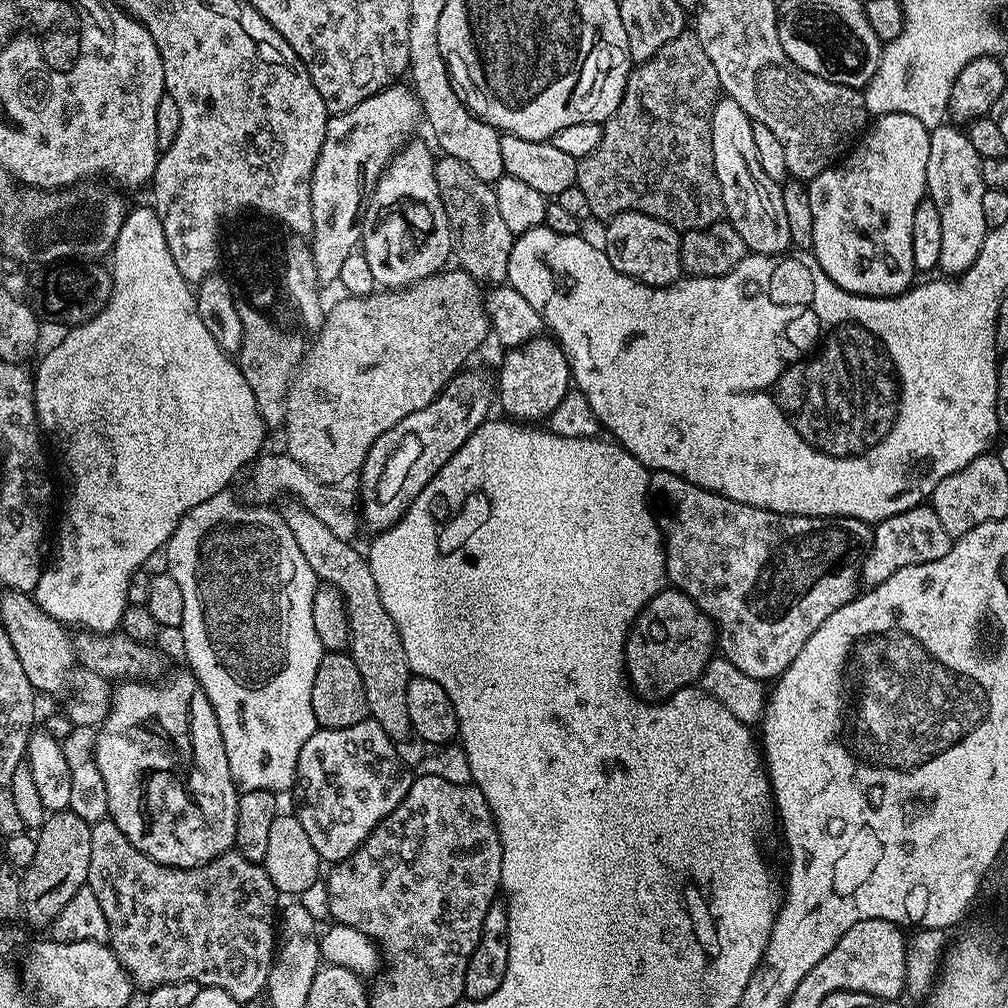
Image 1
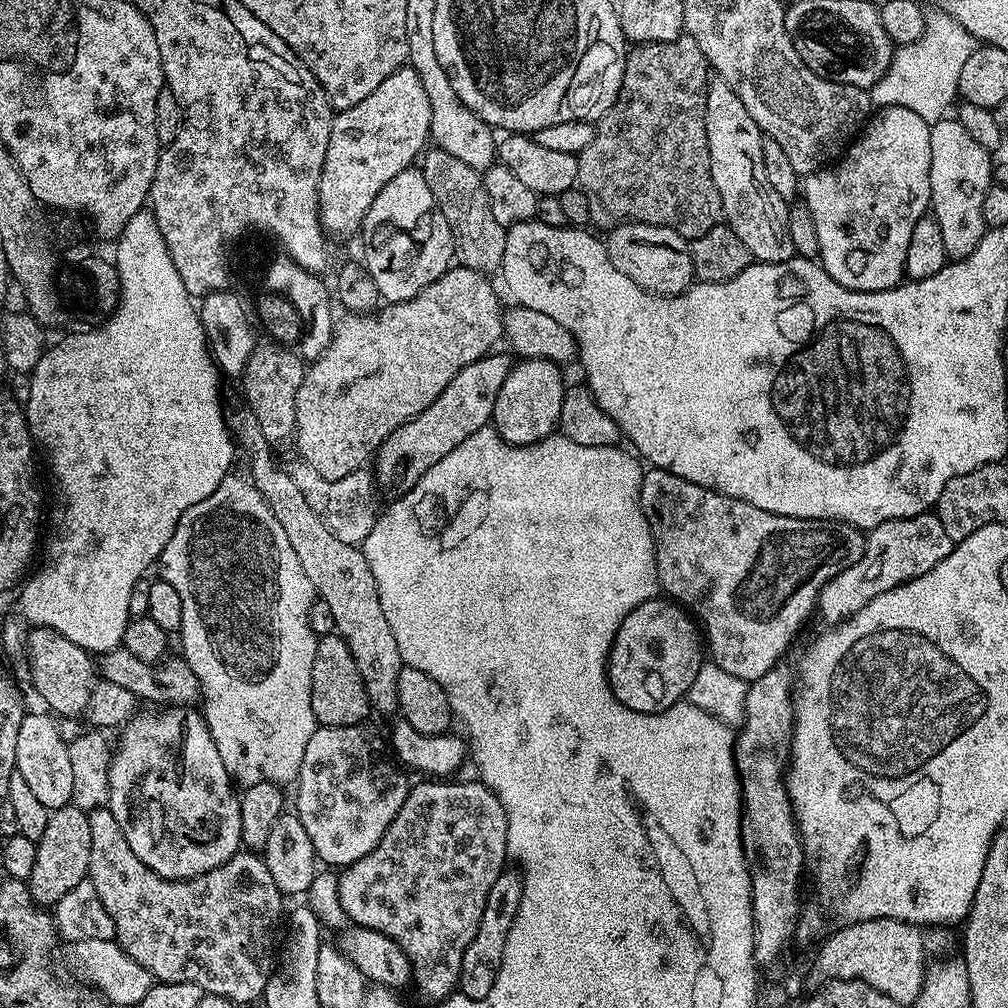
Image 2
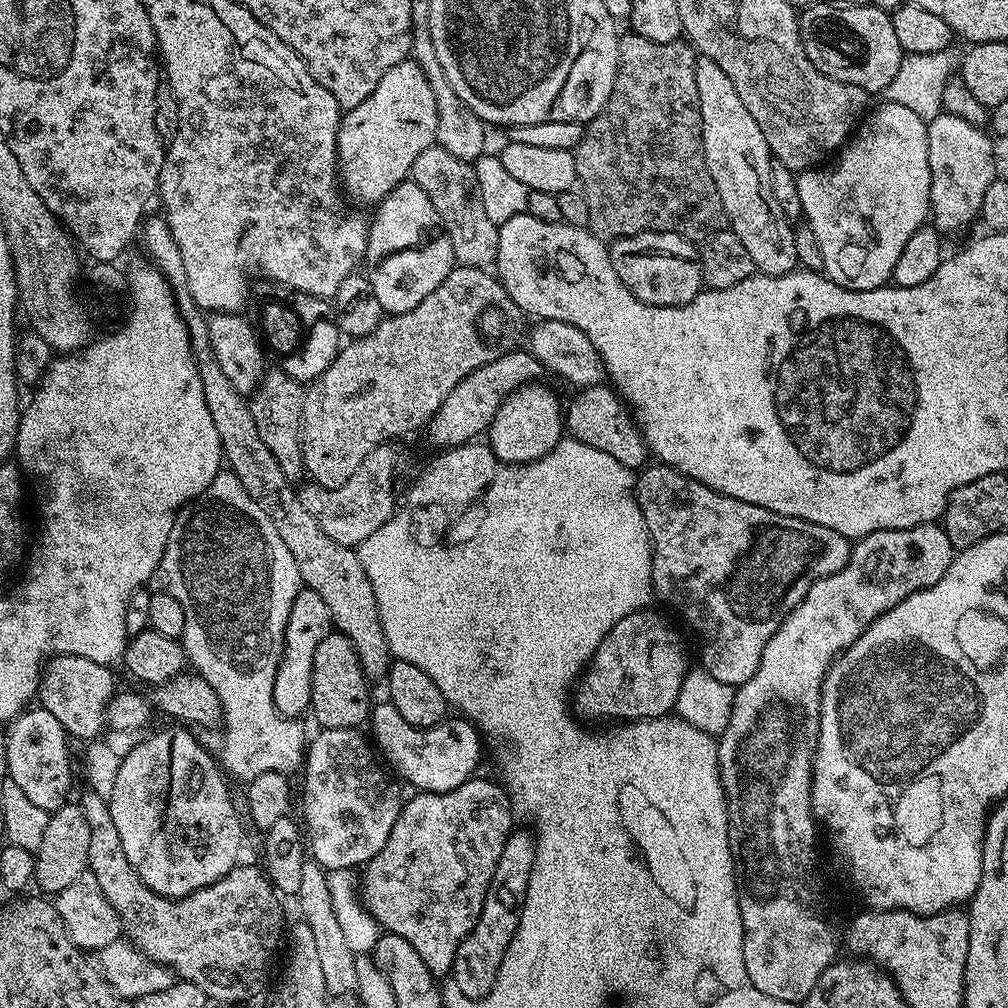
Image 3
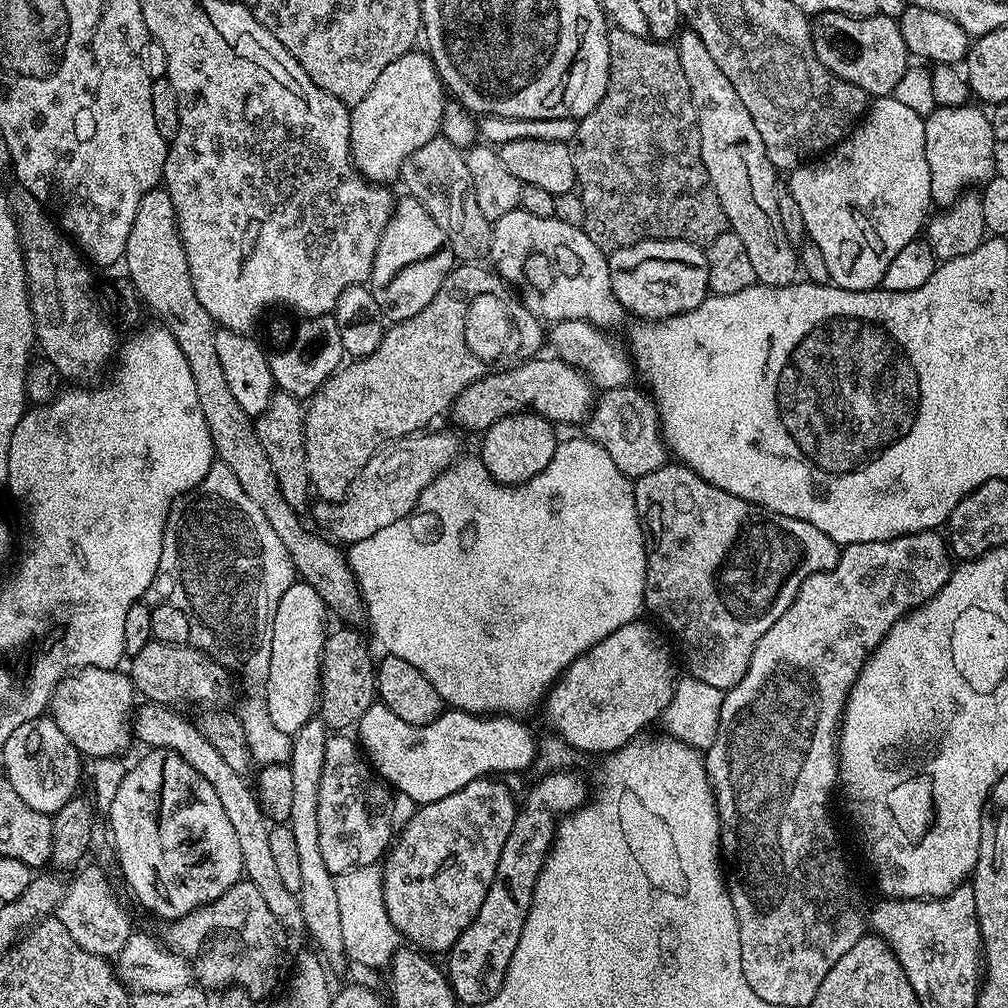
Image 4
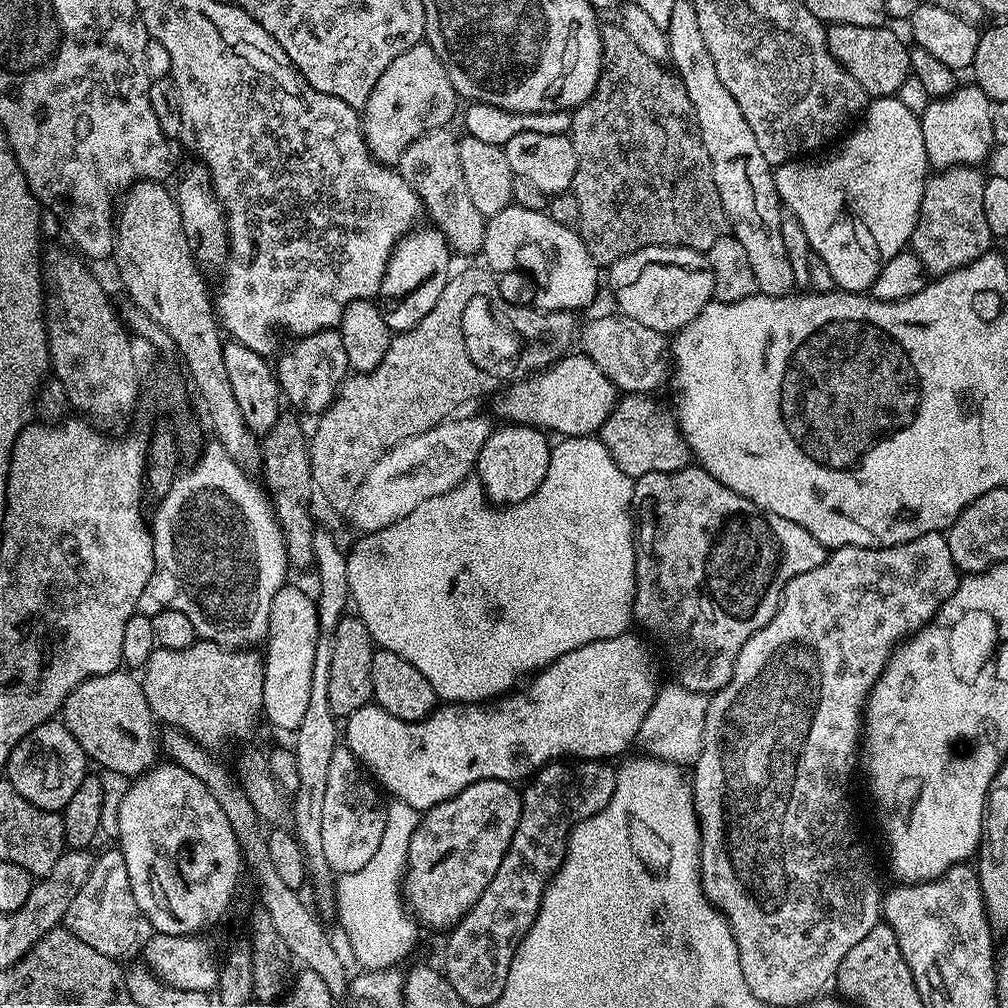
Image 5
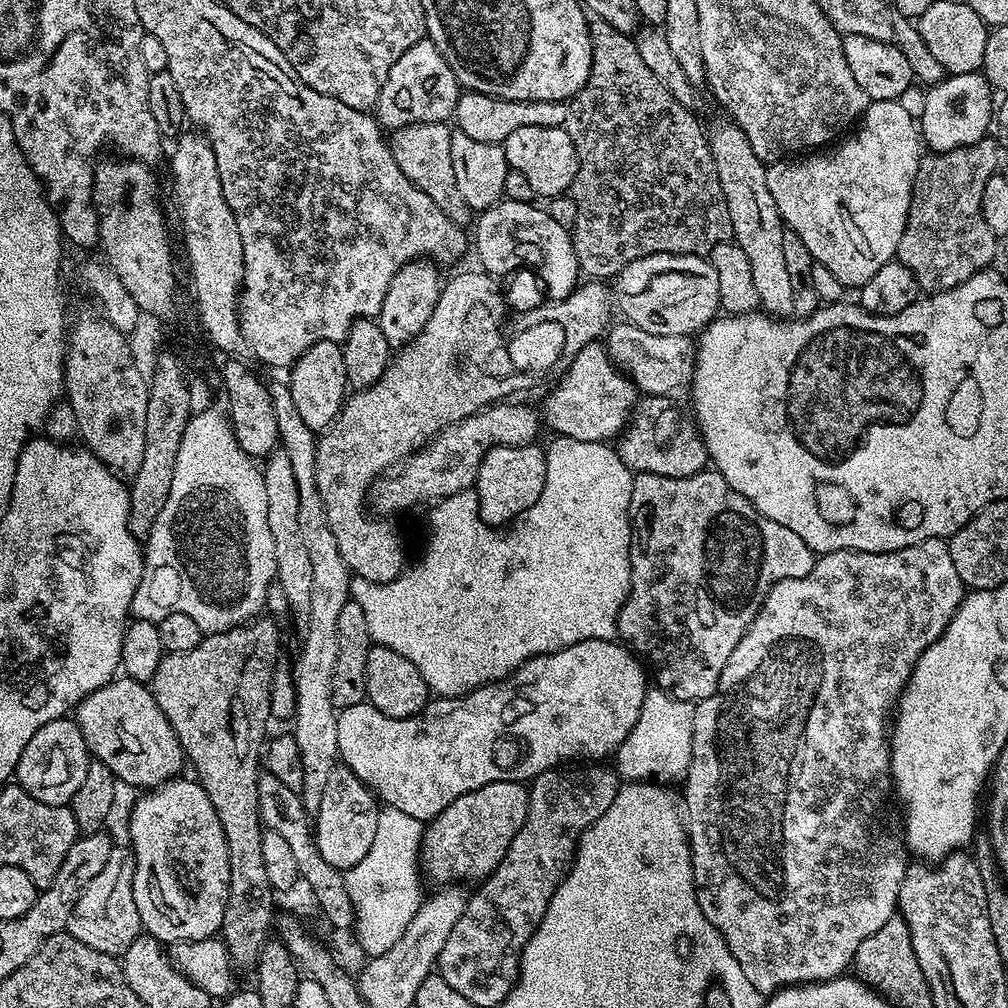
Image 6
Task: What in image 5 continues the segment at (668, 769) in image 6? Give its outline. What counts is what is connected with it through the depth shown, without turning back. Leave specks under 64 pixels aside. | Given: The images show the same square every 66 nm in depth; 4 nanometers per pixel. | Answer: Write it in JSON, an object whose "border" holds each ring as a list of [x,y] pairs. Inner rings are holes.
{"border":[[[669,682],[665,688],[663,685],[654,698],[654,706],[650,706],[646,718],[642,718],[638,737],[638,744],[644,747],[641,749],[647,755],[657,760],[666,760],[670,764],[695,765],[704,741],[708,702],[709,697],[705,693],[686,690],[675,682]]]}

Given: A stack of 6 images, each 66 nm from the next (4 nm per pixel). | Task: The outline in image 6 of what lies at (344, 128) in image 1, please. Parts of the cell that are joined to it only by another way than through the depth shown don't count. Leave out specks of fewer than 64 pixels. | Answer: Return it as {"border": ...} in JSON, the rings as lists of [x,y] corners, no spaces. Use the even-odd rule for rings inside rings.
{"border":[[[425,38],[414,42],[414,46],[410,46],[410,50],[390,66],[382,94],[378,94],[374,115],[384,130],[405,128],[411,124],[443,124],[455,117],[461,91],[454,70],[450,70],[438,46]]]}

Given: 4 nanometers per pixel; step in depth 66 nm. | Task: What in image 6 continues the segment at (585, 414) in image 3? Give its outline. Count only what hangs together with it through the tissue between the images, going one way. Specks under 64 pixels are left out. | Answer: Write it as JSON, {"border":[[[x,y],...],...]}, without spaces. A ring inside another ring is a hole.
{"border":[[[641,395],[624,431],[618,437],[622,462],[633,472],[662,474],[666,478],[686,478],[709,467],[708,447],[700,436],[700,428],[687,411],[675,404],[672,396]]]}

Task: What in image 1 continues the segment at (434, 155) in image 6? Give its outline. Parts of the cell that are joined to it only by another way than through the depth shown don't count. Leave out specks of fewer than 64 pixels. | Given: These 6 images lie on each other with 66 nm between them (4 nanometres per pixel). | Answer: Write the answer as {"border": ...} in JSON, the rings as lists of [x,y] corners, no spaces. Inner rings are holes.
{"border":[[[441,155],[434,166],[434,182],[438,182],[438,194],[446,210],[448,225],[452,231],[454,260],[461,269],[484,286],[500,286],[508,279],[510,250],[514,233],[506,226],[498,211],[498,198],[493,185],[482,182],[458,162],[458,158]]]}

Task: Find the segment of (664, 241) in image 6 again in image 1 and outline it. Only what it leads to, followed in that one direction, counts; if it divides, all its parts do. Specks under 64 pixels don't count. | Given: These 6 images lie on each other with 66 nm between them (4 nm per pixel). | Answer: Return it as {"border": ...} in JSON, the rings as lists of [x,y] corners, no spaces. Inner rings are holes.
{"border":[[[695,31],[678,34],[678,38],[666,42],[654,58],[635,65],[628,74],[618,110],[614,110],[602,125],[602,142],[576,166],[575,187],[586,194],[593,217],[607,222],[623,212],[641,212],[666,222],[681,233],[721,223],[724,216],[722,186],[718,186],[714,174],[714,146],[710,138],[710,122],[721,98],[718,70],[714,70],[714,62],[710,62],[706,50],[702,50],[702,42],[698,42]]]}

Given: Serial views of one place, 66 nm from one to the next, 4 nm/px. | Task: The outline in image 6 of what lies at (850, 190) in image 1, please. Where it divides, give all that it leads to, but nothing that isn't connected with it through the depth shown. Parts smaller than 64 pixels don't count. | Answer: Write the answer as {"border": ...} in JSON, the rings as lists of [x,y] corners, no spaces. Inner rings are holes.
{"border":[[[873,100],[854,131],[839,142],[823,150],[812,150],[795,158],[769,163],[766,186],[770,186],[778,214],[785,225],[806,242],[806,250],[810,250],[813,261],[831,270],[838,282],[856,290],[861,284],[870,282],[870,278],[874,278],[874,274],[895,257],[898,242],[902,242],[902,230],[906,230],[921,155],[922,137],[917,117],[911,116],[899,100]]]}

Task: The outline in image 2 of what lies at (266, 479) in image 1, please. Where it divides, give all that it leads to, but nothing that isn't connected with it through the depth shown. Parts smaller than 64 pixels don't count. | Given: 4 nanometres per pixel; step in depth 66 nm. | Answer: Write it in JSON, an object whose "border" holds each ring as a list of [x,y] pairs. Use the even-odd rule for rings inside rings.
{"border":[[[303,462],[297,465],[297,468],[294,468],[294,475],[298,490],[302,490],[302,498],[306,498],[306,503],[314,509],[314,514],[322,518],[330,534],[334,534],[334,538],[339,538],[341,542],[363,545],[366,534],[374,530],[374,522],[378,515],[378,507],[376,508],[378,481],[375,475],[367,467],[362,467],[346,474],[346,478],[331,480],[322,478],[322,474],[314,470],[314,466]]]}

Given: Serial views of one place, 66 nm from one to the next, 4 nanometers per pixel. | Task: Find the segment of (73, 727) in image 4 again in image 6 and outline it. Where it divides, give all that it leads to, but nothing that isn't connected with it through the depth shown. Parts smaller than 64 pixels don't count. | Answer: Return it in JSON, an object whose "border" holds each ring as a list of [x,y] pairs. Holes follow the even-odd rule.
{"border":[[[125,674],[113,678],[76,705],[74,719],[82,730],[82,738],[89,753],[95,759],[101,760],[117,780],[133,784],[139,790],[151,790],[181,775],[180,767],[186,764],[184,751],[147,683],[132,680]]]}

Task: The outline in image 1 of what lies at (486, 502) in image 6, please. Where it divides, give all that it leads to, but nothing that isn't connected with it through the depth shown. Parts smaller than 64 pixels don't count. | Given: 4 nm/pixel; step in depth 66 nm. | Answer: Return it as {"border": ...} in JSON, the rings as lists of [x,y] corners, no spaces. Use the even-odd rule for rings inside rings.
{"border":[[[547,335],[535,336],[503,354],[498,380],[498,404],[504,407],[503,415],[516,422],[544,422],[548,415],[566,398],[570,390],[572,370],[568,366],[568,355],[559,343]]]}

